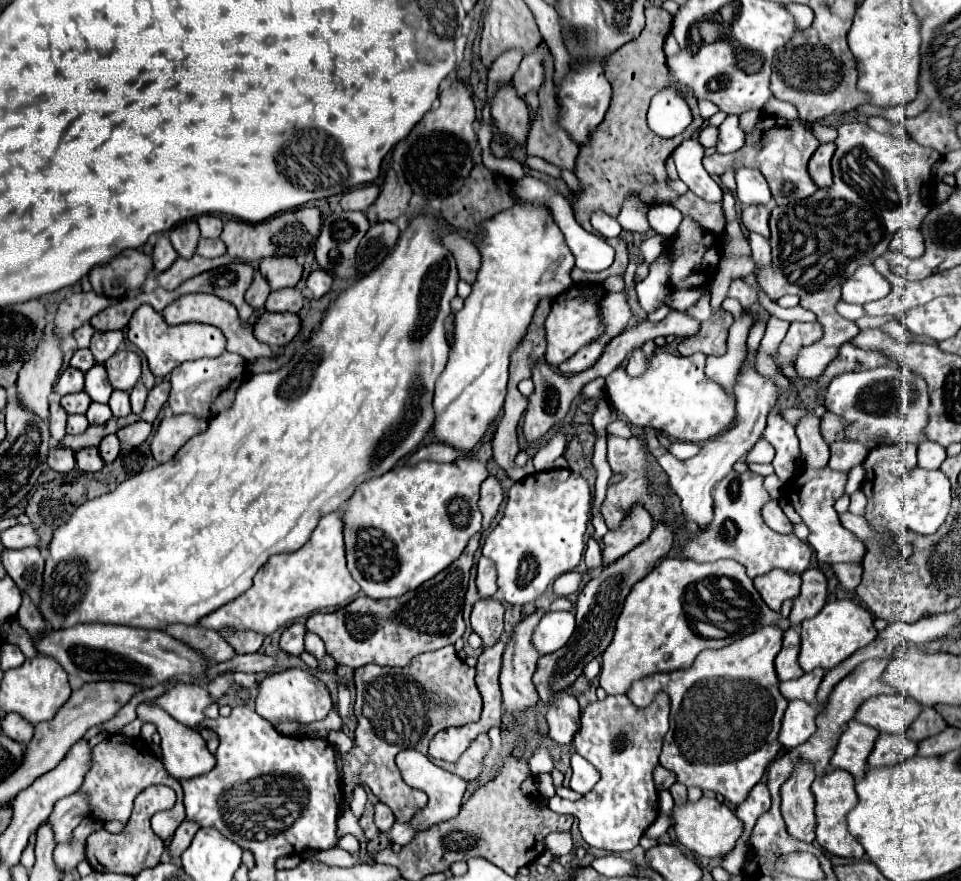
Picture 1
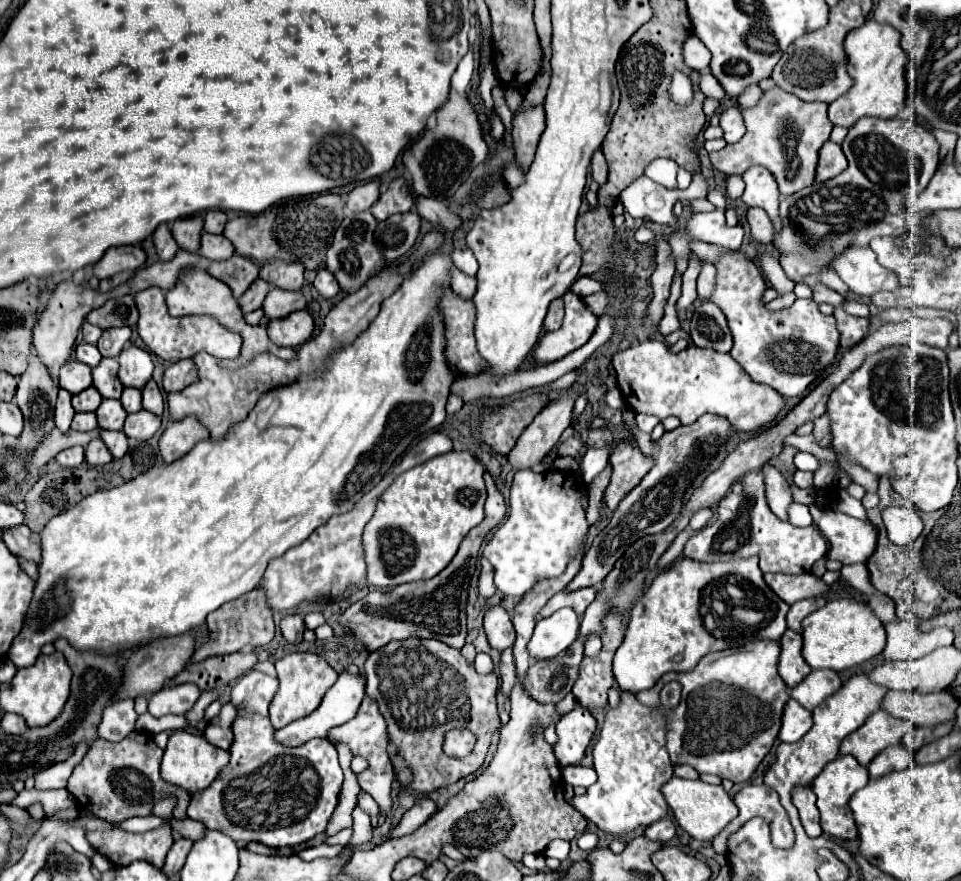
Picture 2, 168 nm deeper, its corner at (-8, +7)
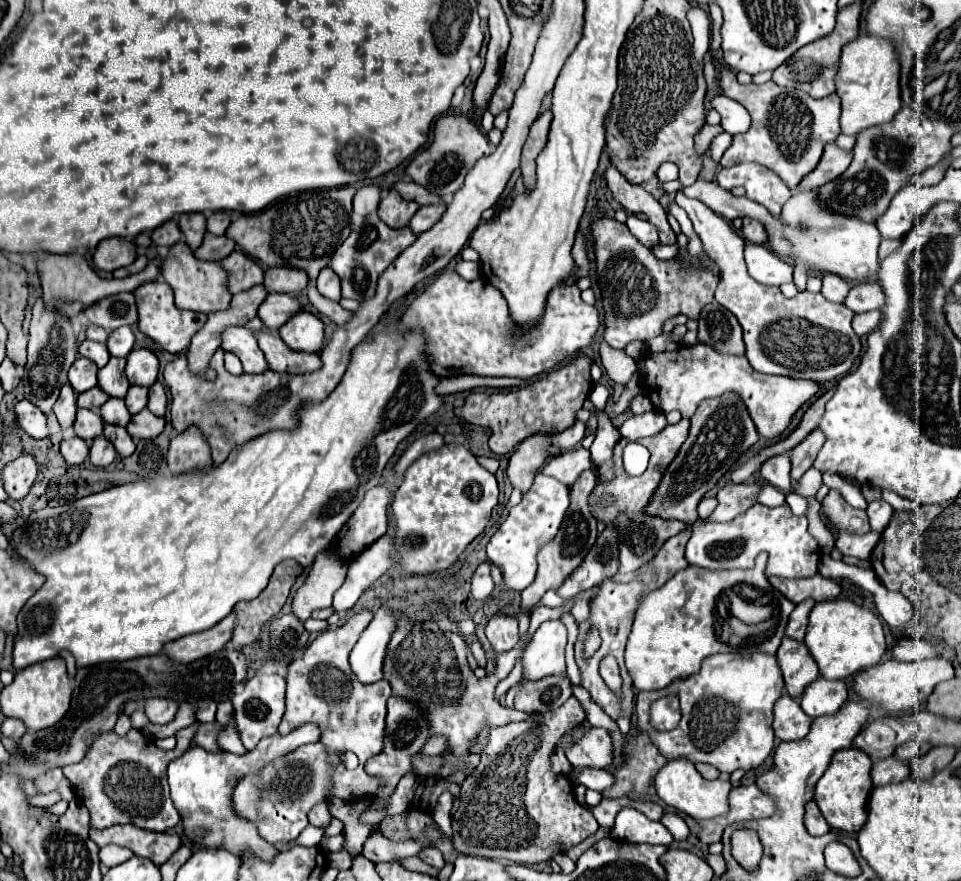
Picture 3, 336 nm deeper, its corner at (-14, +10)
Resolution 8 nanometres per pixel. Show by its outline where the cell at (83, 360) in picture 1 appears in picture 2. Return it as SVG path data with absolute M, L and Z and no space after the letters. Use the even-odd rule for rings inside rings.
M80 343L80 345L76 347L74 355L76 355L78 361L82 361L82 363L86 363L86 365L90 365L90 367L96 367L96 365L100 363L100 359L102 359L100 351L96 349L96 345L90 345L90 343Z

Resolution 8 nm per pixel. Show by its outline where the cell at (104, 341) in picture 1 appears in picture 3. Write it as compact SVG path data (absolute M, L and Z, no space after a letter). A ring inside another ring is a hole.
M124 326L124 328L120 328L120 330L110 332L106 346L108 346L108 350L110 350L110 356L126 358L126 356L132 352L132 346L134 346L132 328L130 328L130 326Z

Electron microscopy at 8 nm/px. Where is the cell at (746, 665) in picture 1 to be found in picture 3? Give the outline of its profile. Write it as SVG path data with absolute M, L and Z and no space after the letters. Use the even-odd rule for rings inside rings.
M734 652L734 654L714 654L702 662L700 672L688 676L686 680L676 680L674 686L668 686L658 692L640 692L636 698L636 718L638 726L650 736L652 744L666 758L688 758L692 762L706 762L716 766L720 772L734 772L738 768L752 770L760 766L774 748L774 732L772 732L772 708L774 702L784 692L784 680L780 674L780 666L776 666L776 658L762 652ZM676 694L682 706L682 720L670 732L658 732L650 726L650 704L656 698Z

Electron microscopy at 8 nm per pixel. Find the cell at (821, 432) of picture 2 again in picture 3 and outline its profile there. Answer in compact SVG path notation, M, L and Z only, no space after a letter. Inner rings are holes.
M816 428L812 430L798 446L794 446L788 456L790 456L790 462L792 462L792 480L798 480L814 462L816 454L820 452L820 446L824 444L824 434Z

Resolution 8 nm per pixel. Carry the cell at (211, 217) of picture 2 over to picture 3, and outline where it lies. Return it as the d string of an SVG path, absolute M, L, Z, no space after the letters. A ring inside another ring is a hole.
M212 212L212 214L208 214L206 230L208 230L210 234L222 236L228 226L230 226L230 216L228 216L226 212Z

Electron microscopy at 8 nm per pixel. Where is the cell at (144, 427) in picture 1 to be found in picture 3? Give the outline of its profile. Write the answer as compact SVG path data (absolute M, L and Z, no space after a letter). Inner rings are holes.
M144 408L140 414L134 414L126 426L128 434L132 438L140 440L152 440L164 430L164 418L154 416L148 408Z

